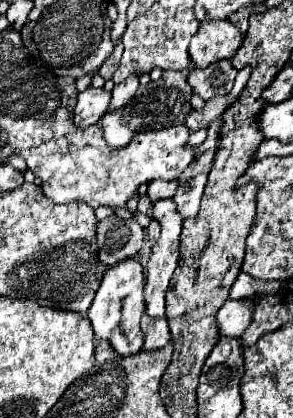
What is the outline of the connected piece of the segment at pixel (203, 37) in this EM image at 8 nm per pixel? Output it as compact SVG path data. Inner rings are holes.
M228 20L202 22L196 36L190 40L190 58L196 68L232 58L242 44L242 32Z

